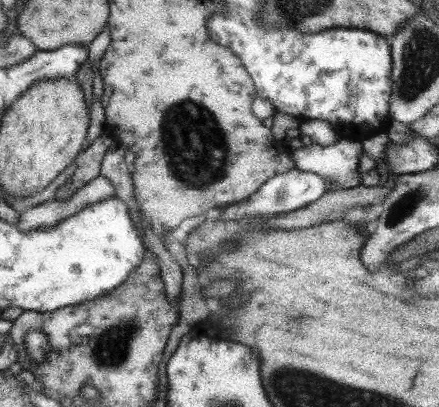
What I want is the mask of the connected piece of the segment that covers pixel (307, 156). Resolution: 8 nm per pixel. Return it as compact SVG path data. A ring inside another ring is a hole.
M339 137L335 143L326 147L311 143L309 147L302 148L292 144L290 158L293 160L294 167L299 171L314 173L322 177L328 183L329 190L343 190L358 186L361 183L357 167L359 167L359 158L363 154L360 142Z

